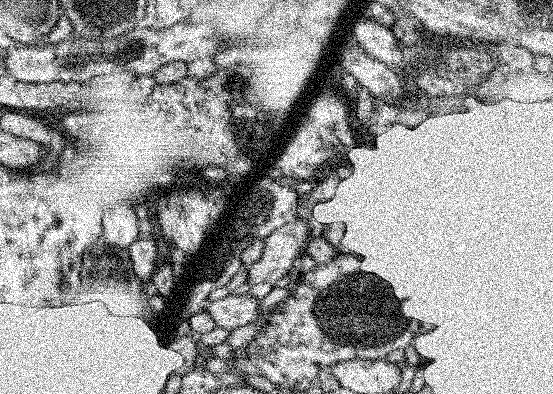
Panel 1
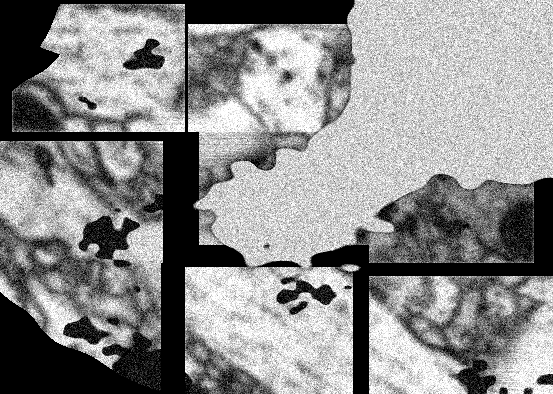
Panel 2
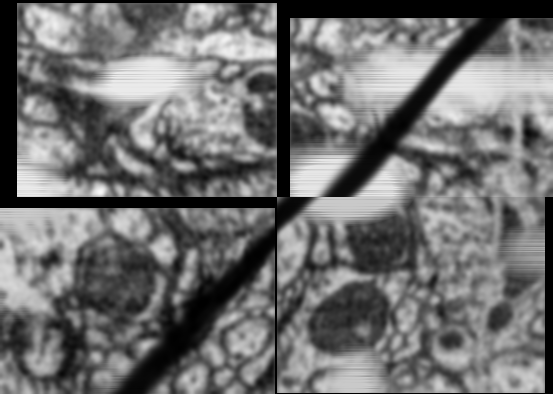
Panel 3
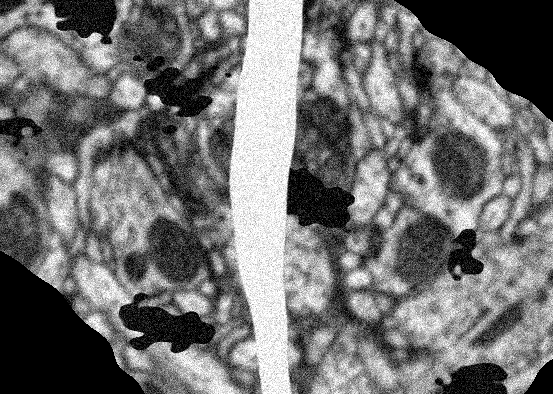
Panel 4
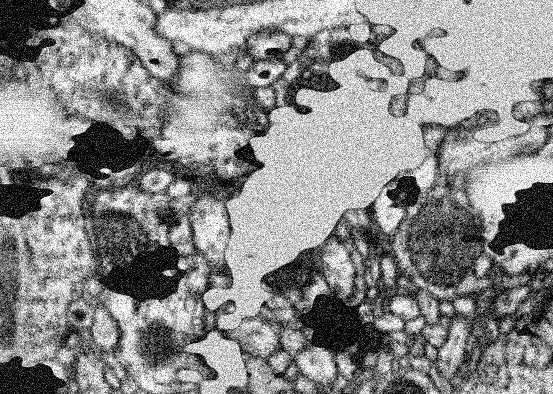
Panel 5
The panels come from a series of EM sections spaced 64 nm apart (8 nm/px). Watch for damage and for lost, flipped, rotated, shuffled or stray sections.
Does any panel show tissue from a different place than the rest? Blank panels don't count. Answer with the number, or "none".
2

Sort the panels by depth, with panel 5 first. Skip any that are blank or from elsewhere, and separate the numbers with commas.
5, 4, 3, 1

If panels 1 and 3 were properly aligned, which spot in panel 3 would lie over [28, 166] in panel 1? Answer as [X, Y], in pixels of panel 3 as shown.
[43, 161]

